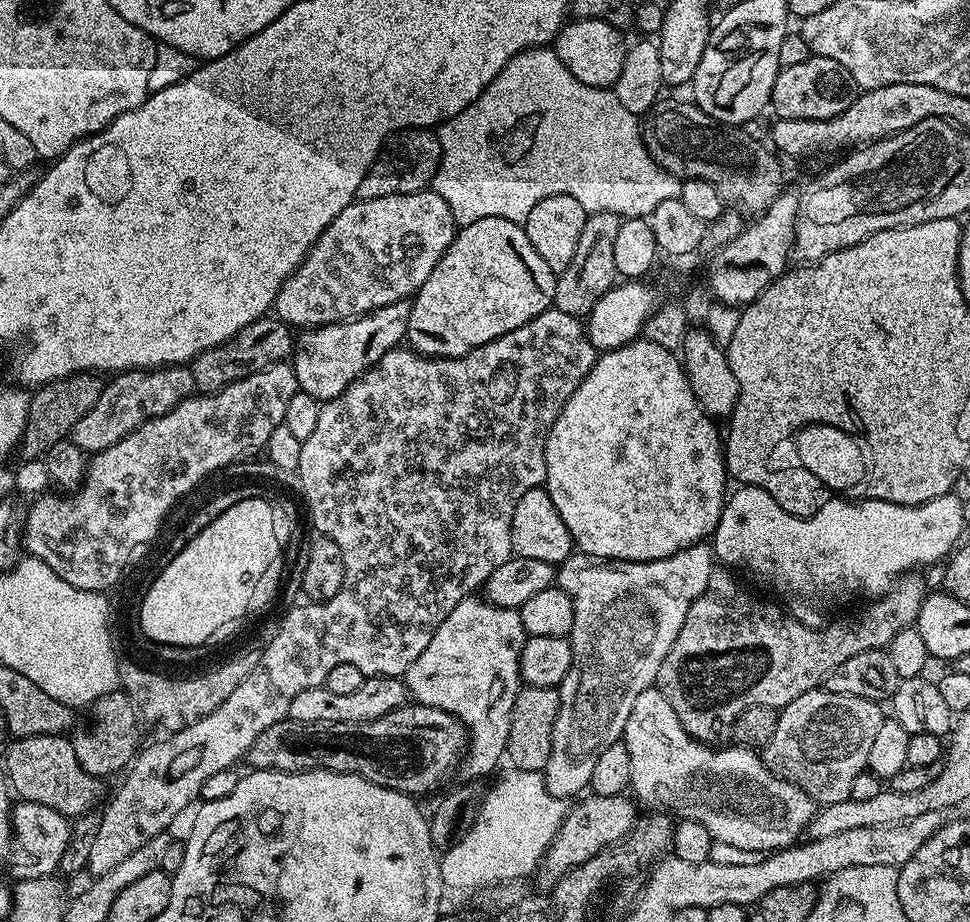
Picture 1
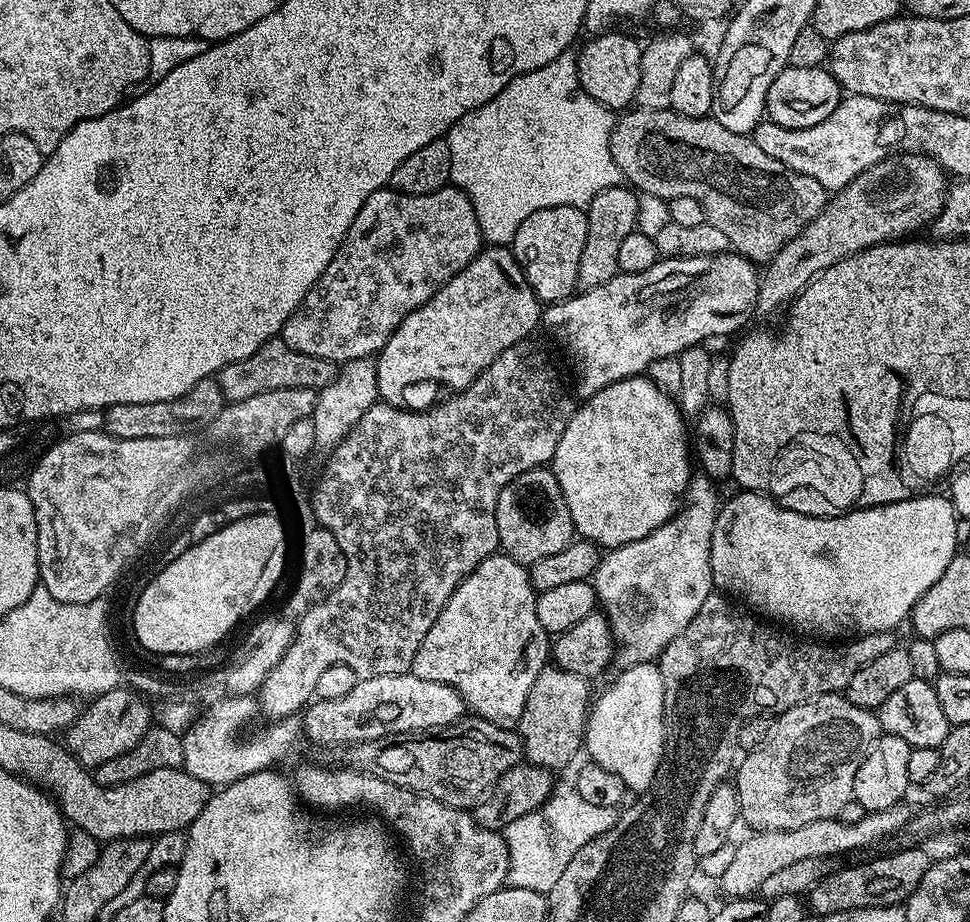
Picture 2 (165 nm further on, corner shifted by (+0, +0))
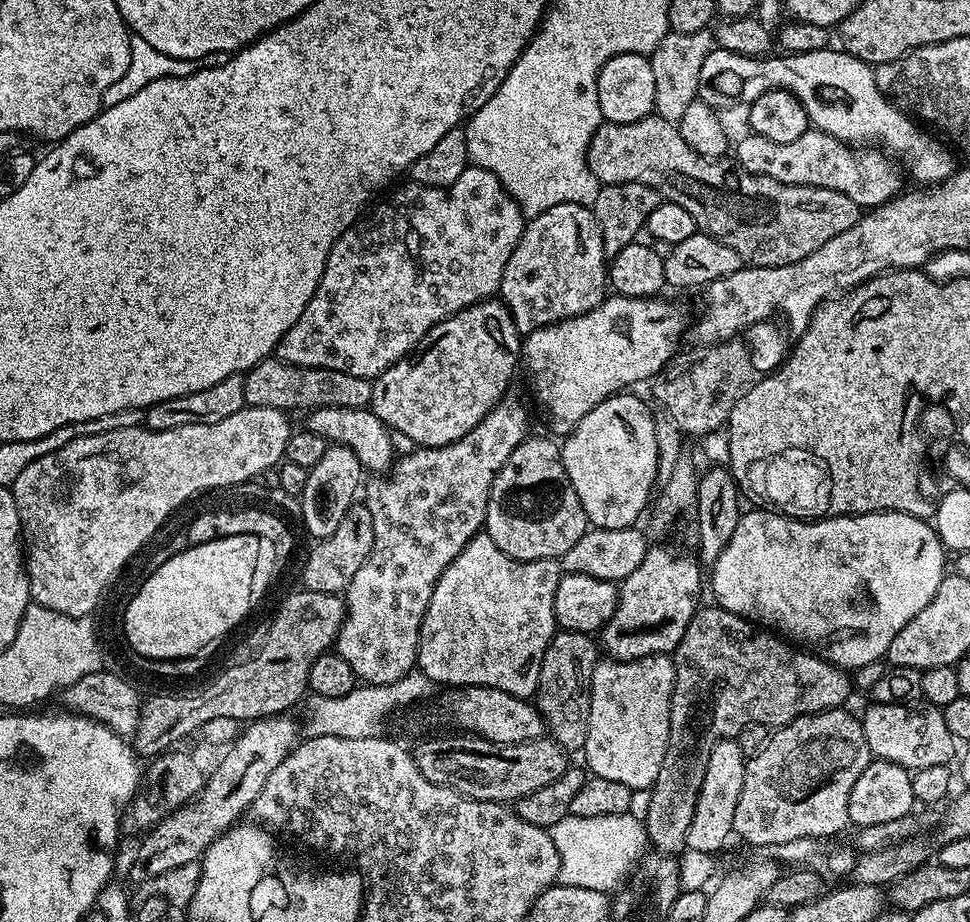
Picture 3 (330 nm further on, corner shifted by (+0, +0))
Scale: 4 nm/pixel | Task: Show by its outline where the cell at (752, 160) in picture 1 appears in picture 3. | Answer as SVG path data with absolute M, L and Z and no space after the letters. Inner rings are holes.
M655 114L638 122L602 122L588 147L588 166L601 185L638 182L642 186L650 186L664 200L690 210L699 231L707 232L718 242L730 246L730 250L738 253L745 265L758 268L802 262L802 258L814 254L818 246L826 246L826 242L842 234L842 230L850 230L850 226L857 224L862 215L860 207L850 202L846 194L838 194L838 190L778 182L769 176L747 172L735 159L706 158L698 154L698 150L690 148L673 121L663 120Z

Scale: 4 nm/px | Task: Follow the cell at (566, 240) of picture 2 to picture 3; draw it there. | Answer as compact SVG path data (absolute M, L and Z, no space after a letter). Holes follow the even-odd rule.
M563 204L550 206L525 223L522 238L506 262L498 296L510 310L516 329L527 334L594 310L606 299L608 287L608 264L596 215L587 204Z

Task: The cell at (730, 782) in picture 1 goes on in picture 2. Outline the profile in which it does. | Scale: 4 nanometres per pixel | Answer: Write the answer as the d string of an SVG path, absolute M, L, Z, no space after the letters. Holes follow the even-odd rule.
M649 662L646 664L629 664L623 669L624 673L605 690L604 693L595 697L594 703L590 708L590 715L588 718L588 727L586 729L586 752L589 752L591 759L595 763L600 764L606 770L610 770L614 774L618 774L626 782L626 786L633 793L643 794L653 787L652 779L656 776L656 771L660 768L660 759L664 756L664 739L668 736L668 728L664 725L664 704L666 708L666 695L664 693L664 679L660 673L659 667L655 663Z

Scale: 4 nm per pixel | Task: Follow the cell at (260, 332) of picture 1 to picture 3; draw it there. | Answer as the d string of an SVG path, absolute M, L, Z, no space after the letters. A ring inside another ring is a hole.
M275 358L258 362L253 368L243 373L244 403L249 408L366 408L372 403L372 380L367 376L342 374L342 370L326 370L325 368L307 368L294 366Z

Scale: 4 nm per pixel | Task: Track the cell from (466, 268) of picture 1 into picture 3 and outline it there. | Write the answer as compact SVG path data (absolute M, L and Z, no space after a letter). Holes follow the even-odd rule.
M489 298L486 300L479 300L477 304L471 304L469 308L464 308L460 312L455 312L453 316L448 316L446 319L444 319L442 322L438 322L435 324L429 332L426 333L425 336L423 336L420 340L420 343L416 345L415 348L412 349L411 352L408 353L408 355L403 356L402 359L400 359L398 362L394 362L391 364L388 369L385 370L385 372L380 373L379 376L375 377L375 379L372 380L372 403L370 405L372 413L374 413L375 416L381 422L384 423L384 427L391 430L393 433L401 432L402 435L405 436L408 440L413 440L413 445L419 446L421 448L437 448L438 446L446 446L447 444L454 443L458 438L462 438L466 434L470 434L470 430L474 430L474 426L478 426L478 422L482 422L482 418L486 418L486 414L489 412L490 409L492 409L495 404L504 399L506 393L509 391L508 383L512 380L512 375L515 374L516 368L518 372L518 365L521 363L522 360L522 333L520 333L519 330L516 329L514 326L514 318L510 314L510 310L507 306L505 306L503 300L499 298Z

